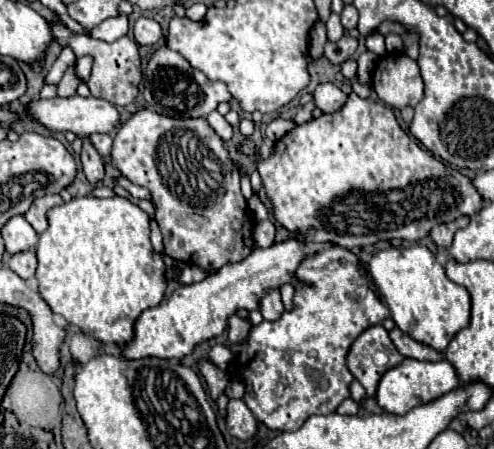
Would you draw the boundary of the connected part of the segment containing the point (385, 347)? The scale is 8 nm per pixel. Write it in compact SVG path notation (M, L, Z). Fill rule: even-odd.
M376 324L368 330L364 330L352 344L350 348L350 354L348 354L348 368L350 372L354 374L354 378L366 388L366 394L372 398L376 394L376 386L378 386L378 380L380 376L388 370L388 368L394 368L398 366L400 362L404 360L404 356L400 356L400 352L396 352L396 346L392 344L388 332L384 330L382 324Z

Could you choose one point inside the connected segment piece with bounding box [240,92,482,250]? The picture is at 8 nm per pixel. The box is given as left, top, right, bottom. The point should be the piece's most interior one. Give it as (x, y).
(354, 177)

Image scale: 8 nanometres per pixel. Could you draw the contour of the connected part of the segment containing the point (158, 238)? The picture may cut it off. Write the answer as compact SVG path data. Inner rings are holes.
M150 218L150 238L152 238L152 246L154 246L154 250L156 252L162 252L164 250L164 246L162 246L162 234L160 234L160 228L158 228L158 224L156 224L156 220L154 218Z

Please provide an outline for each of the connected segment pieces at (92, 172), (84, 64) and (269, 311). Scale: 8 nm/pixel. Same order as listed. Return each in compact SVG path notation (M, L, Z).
M82 138L84 140L84 146L82 146L82 168L84 168L84 174L86 174L86 180L96 186L102 178L104 178L104 162L100 158L100 154L96 152L96 148L90 144L88 138Z
M82 56L82 58L78 58L76 60L76 76L80 78L80 80L88 80L88 76L91 74L92 69L92 58L90 56Z
M268 290L262 298L262 316L266 320L278 320L282 310L284 310L284 304L280 298L280 290Z

